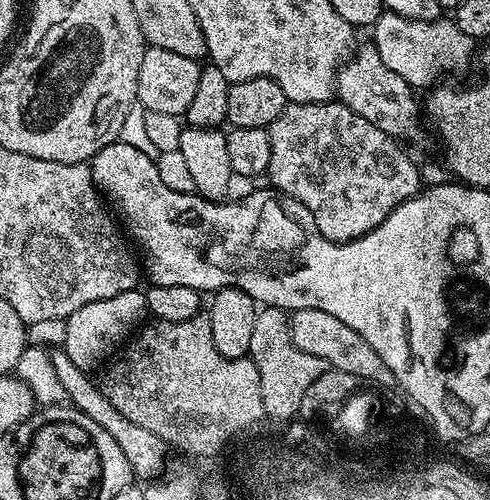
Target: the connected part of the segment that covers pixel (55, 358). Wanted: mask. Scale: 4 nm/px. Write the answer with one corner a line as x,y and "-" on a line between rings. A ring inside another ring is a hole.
53,348
48,353
51,365
55,368
55,373
59,376
59,381
66,393
66,399
76,410
81,410
87,416
91,416
91,420
95,420
95,424
99,424
101,428
107,428
107,432
111,432
111,436
115,436
115,444
119,444
119,448
123,448
123,456
127,456
127,464
138,479
140,477
145,478
144,480
156,479
166,469
166,467
164,468
166,443
162,442
159,436
155,436
155,432
147,432
147,428
139,428
139,424
131,424
127,420
127,416
123,416
119,412
119,408
115,408
115,404
111,404
111,400
107,400
107,396
103,396
100,385
94,379
92,382
89,379
90,375
78,368
68,349

